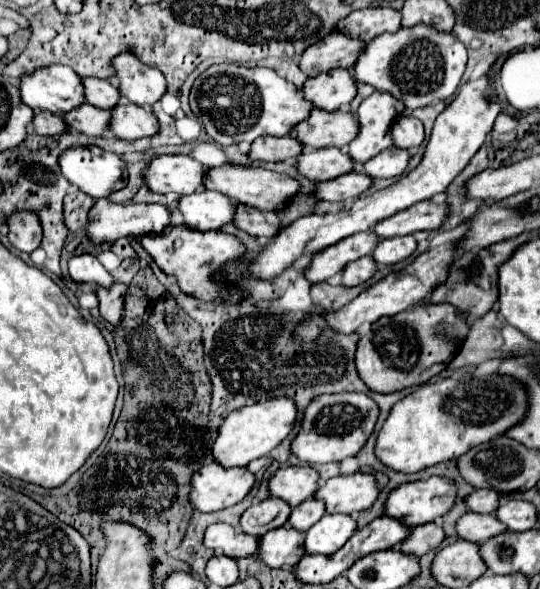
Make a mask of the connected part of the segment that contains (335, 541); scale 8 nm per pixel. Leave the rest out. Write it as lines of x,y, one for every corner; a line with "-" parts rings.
325,515
307,531
305,551
333,555
351,539
355,531
357,521
351,515

